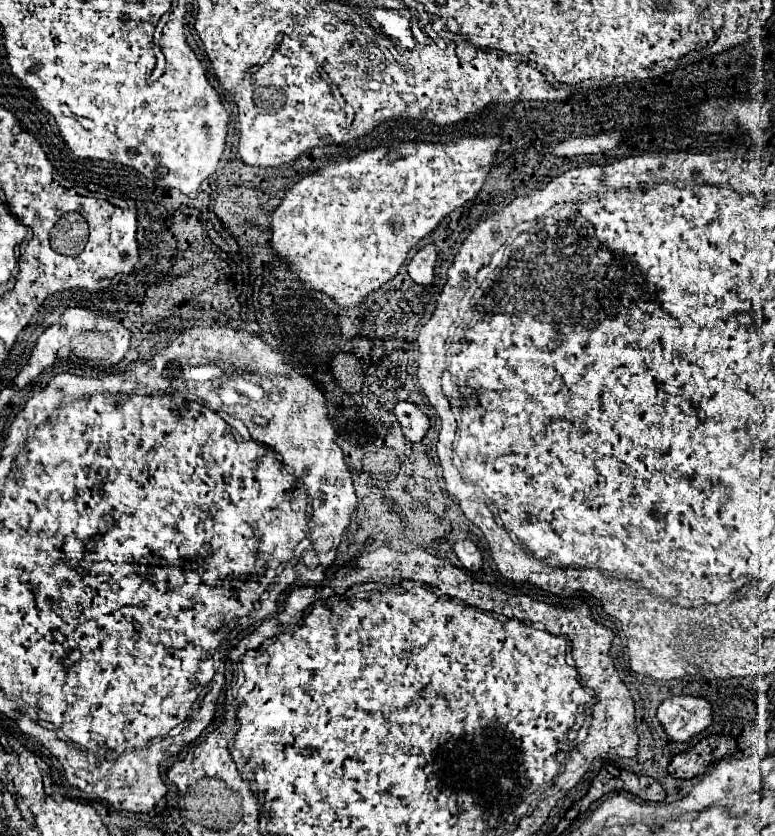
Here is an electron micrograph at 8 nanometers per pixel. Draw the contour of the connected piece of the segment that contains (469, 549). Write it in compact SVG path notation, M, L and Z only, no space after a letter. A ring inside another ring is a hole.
M458 541L454 545L454 553L468 571L478 571L482 567L482 555L472 541Z

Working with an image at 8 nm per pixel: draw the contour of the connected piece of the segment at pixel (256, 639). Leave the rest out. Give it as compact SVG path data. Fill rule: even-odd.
M255 631L241 640L237 647L241 652L249 649L256 650L260 648L262 642L260 635Z

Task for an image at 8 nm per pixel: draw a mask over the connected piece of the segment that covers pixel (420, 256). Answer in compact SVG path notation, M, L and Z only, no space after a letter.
M426 245L416 251L412 261L408 263L408 273L418 285L430 285L434 279L434 265L436 265L436 247Z

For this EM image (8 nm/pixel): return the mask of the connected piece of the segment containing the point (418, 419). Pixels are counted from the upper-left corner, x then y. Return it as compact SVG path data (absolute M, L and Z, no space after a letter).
M400 401L394 409L394 415L398 417L406 439L410 439L410 441L420 441L426 435L428 427L430 427L428 417L414 403Z

